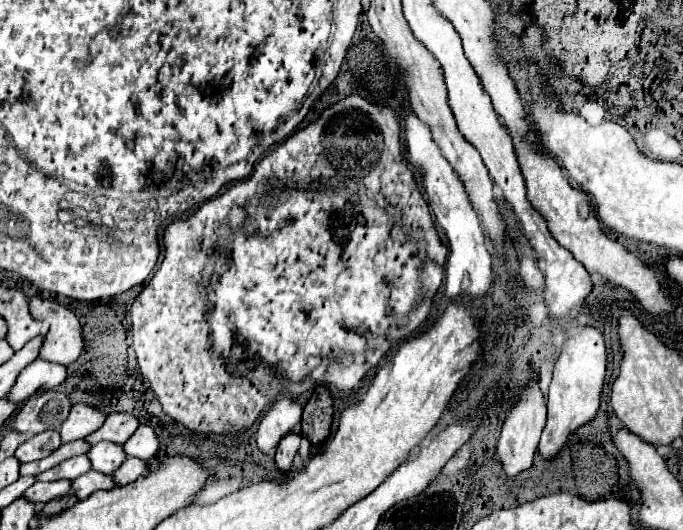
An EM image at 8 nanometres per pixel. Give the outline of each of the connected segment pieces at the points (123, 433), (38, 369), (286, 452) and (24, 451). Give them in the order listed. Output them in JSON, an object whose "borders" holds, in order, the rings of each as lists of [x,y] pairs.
{"borders":[[[[116,412],[116,414],[110,414],[106,418],[106,422],[94,434],[86,436],[86,440],[90,444],[96,444],[100,440],[110,440],[110,442],[124,444],[132,436],[132,432],[136,432],[138,426],[140,426],[140,422],[134,418],[134,414]]],[[[34,360],[28,368],[22,370],[22,374],[18,376],[16,384],[12,386],[8,398],[12,398],[14,402],[22,402],[30,396],[34,396],[36,392],[46,392],[52,390],[56,386],[60,386],[68,376],[68,368],[54,364],[54,362],[44,362],[44,360]]],[[[286,434],[280,444],[278,444],[278,450],[276,450],[276,468],[280,472],[288,472],[292,468],[292,460],[294,456],[298,454],[298,448],[300,448],[300,440],[302,436],[300,434]]],[[[46,430],[46,432],[40,432],[40,434],[28,438],[24,444],[20,444],[14,456],[20,462],[32,462],[32,460],[46,458],[58,446],[60,446],[60,432],[58,430]]]]}

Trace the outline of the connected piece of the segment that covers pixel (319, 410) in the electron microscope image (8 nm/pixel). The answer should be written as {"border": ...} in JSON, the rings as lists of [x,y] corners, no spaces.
{"border":[[[318,386],[302,414],[302,436],[310,444],[322,444],[332,426],[332,398],[324,386]]]}

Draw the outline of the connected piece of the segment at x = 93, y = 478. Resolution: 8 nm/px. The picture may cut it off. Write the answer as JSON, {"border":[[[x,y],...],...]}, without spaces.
{"border":[[[90,470],[90,472],[82,474],[80,478],[76,478],[72,482],[72,494],[76,494],[78,500],[84,500],[92,492],[96,492],[96,490],[108,490],[112,486],[114,486],[112,474],[100,474],[96,470]]]}

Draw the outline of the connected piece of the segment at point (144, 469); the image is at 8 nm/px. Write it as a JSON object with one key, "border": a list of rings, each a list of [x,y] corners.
{"border":[[[126,458],[126,462],[114,472],[116,486],[124,486],[124,484],[130,484],[130,482],[136,482],[140,476],[148,474],[148,470],[150,470],[150,464],[146,460]]]}

